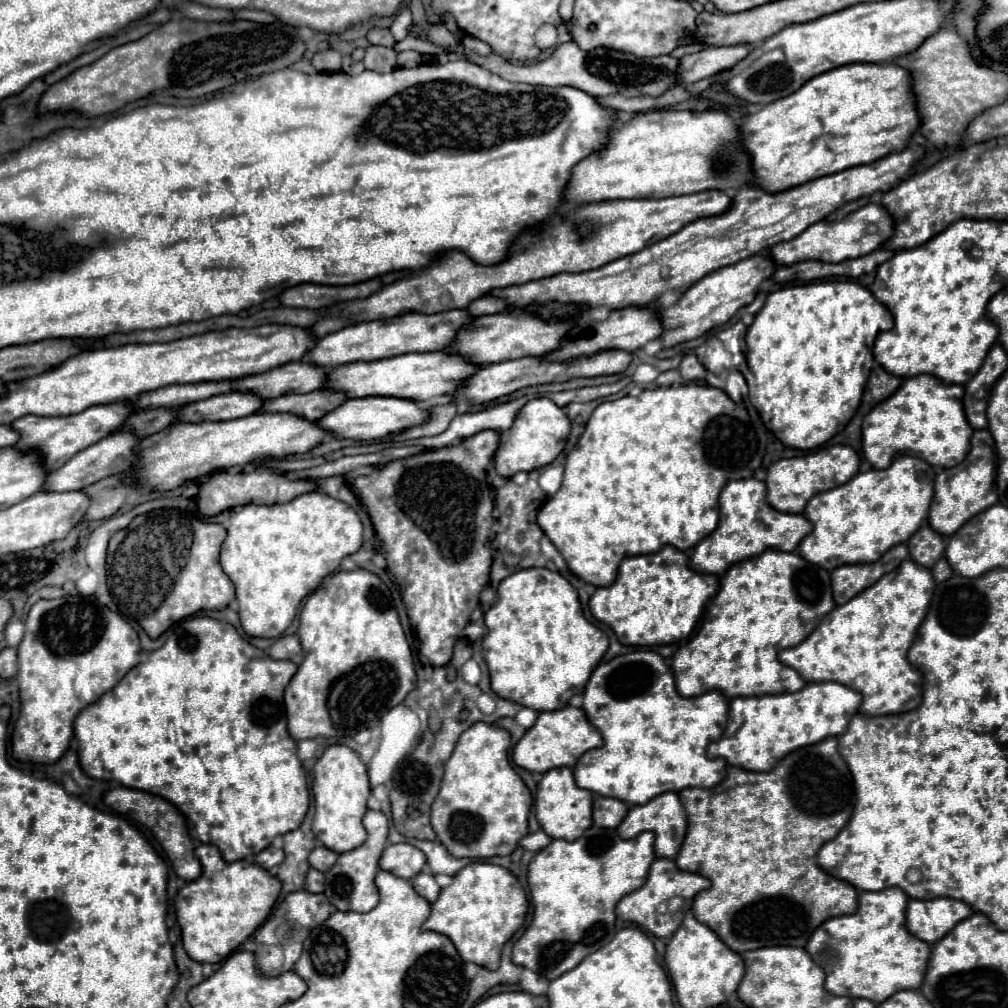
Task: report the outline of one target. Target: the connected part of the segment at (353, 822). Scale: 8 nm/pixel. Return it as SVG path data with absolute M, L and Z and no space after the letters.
M334 744L324 750L324 754L314 764L314 778L312 778L312 792L314 792L314 822L312 830L314 836L330 850L342 854L352 848L358 848L366 840L366 828L362 826L362 818L366 814L366 800L370 796L368 772L362 764L360 756L344 746Z

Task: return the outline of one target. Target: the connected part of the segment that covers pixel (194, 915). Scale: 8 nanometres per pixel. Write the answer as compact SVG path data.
M200 844L194 852L202 862L204 872L198 880L188 882L176 894L176 916L188 956L196 962L218 964L226 960L266 920L280 894L282 882L254 862L226 862L220 850L212 844Z

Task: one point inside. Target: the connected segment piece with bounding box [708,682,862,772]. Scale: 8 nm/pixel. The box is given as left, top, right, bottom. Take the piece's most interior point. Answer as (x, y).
(761, 730)

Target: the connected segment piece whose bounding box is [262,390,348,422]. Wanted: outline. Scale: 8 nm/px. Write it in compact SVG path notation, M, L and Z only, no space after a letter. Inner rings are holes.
M314 390L310 394L286 394L280 398L266 400L266 406L262 406L262 410L270 412L270 414L278 414L278 412L302 414L302 418L310 418L314 422L320 416L324 416L326 412L340 406L344 400L348 400L348 398L340 392Z

